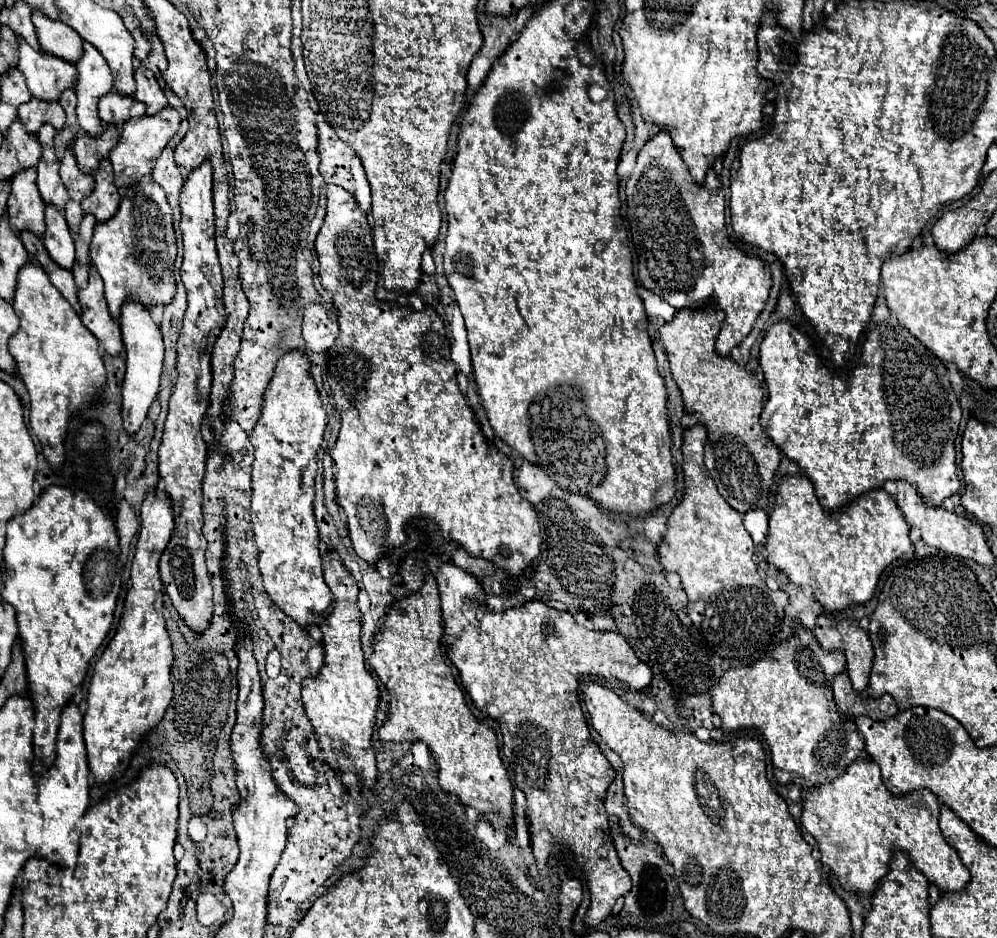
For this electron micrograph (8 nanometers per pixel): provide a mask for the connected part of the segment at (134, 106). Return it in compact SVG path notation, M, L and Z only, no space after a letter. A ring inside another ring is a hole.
M110 90L106 96L100 98L98 104L100 110L100 120L106 124L124 124L132 116L142 116L146 114L144 104L134 100L132 96L120 96L116 90Z

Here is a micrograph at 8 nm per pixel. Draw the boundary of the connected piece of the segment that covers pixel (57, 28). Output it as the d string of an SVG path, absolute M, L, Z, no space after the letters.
M34 10L32 14L32 22L36 26L38 42L46 52L68 62L76 62L82 56L82 38L74 28L68 28L68 24L64 24L62 20L42 16L42 12L38 10Z

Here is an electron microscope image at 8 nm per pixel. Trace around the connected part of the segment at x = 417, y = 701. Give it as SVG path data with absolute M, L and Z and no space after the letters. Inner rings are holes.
M426 578L420 592L392 604L384 620L384 632L374 636L374 654L368 662L390 694L389 714L379 728L379 737L408 744L416 740L424 742L436 758L436 764L448 766L438 772L440 786L456 794L460 804L472 806L478 812L478 820L486 820L496 832L506 834L502 840L508 842L512 840L514 828L514 788L500 760L494 730L472 716L456 678L448 678L452 672L440 652L440 638L442 614L438 588L434 578ZM434 674L438 680L448 678L448 684L434 680Z

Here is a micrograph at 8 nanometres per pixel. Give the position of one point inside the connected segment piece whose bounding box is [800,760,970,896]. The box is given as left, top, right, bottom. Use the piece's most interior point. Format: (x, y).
(859, 826)

